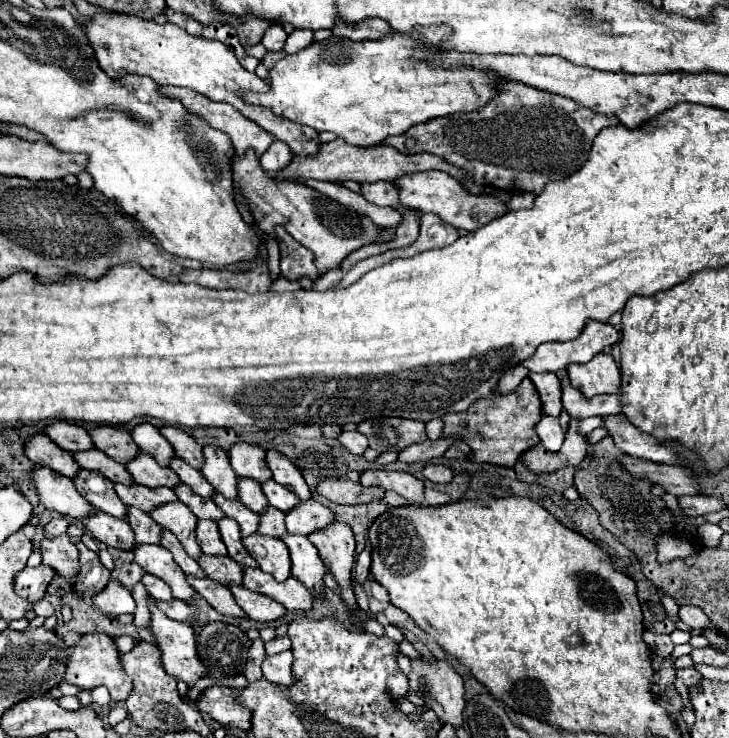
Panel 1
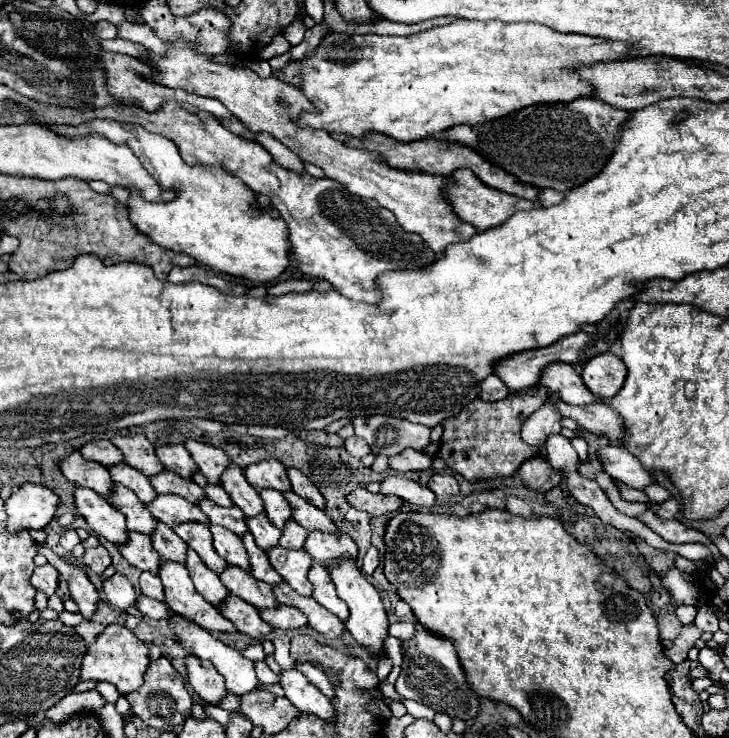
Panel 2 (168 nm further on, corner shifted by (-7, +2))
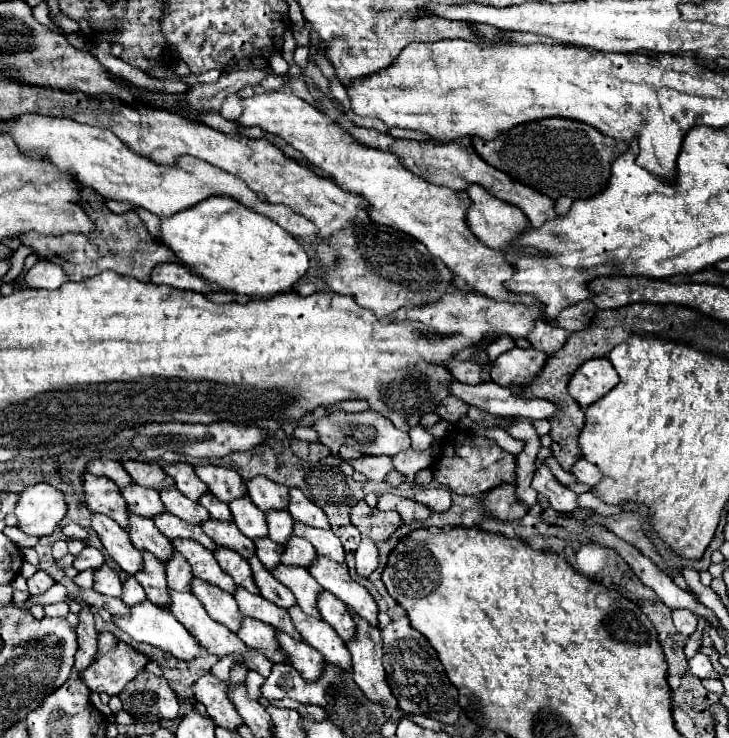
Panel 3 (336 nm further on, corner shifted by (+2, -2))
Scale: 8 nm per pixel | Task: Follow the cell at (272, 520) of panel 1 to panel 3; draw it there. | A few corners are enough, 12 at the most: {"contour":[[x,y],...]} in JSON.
{"contour":[[291,537],[283,563],[311,567],[317,551],[307,539]]}

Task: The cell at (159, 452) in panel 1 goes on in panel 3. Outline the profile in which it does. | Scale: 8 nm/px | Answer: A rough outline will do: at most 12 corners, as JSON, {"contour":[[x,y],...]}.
{"contour":[[189,463],[163,465],[175,487],[199,501],[207,485]]}

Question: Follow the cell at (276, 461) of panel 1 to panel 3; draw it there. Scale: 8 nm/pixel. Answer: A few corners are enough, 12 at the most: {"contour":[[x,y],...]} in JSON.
{"contour":[[291,489],[295,523],[331,529],[327,515],[301,491]]}

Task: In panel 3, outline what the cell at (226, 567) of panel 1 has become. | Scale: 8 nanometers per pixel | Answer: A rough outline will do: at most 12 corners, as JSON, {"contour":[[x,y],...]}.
{"contour":[[237,587],[235,601],[245,617],[301,639],[287,609]]}

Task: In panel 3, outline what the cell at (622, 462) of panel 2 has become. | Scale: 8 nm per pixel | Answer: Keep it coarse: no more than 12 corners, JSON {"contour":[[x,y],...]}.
{"contour":[[585,459],[571,467],[569,473],[577,483],[591,487],[601,479],[599,469]]}

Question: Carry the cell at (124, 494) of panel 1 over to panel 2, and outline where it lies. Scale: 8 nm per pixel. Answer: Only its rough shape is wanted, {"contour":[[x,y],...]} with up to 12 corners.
{"contour":[[176,495],[146,505],[168,527],[182,521],[208,523],[198,505]]}

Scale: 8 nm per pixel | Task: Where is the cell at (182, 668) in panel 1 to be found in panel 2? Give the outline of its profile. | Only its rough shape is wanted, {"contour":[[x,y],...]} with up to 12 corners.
{"contour":[[186,655],[188,683],[210,705],[226,687],[210,661]]}

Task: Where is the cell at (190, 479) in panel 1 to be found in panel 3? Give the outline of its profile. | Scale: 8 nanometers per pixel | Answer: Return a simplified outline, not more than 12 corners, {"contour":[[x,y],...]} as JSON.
{"contour":[[205,493],[199,501],[213,519],[231,521],[229,507]]}

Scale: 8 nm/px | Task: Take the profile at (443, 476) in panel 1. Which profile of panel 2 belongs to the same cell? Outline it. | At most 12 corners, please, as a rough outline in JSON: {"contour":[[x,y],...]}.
{"contour":[[432,473],[428,489],[436,495],[458,495],[458,481],[448,473]]}

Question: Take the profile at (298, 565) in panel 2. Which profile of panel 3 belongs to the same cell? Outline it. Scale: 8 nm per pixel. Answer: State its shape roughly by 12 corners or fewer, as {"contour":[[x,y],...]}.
{"contour":[[279,565],[275,579],[291,589],[297,605],[321,619],[319,583],[303,567]]}

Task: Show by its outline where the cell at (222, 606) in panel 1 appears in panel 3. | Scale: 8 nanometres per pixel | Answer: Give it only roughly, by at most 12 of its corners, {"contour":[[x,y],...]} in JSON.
{"contour":[[245,617],[237,635],[273,663],[285,663],[275,629]]}

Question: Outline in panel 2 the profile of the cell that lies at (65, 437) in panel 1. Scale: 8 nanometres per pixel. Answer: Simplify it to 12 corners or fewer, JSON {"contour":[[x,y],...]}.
{"contour":[[96,439],[80,447],[80,455],[106,467],[122,463],[122,453],[108,441]]}

